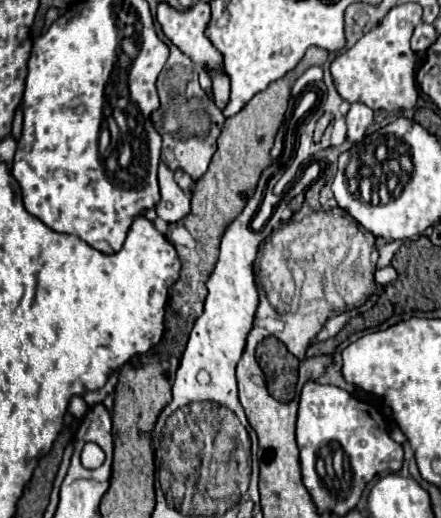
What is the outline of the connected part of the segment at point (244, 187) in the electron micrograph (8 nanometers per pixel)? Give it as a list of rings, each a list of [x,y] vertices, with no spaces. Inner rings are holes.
[[[318,47],[308,49],[304,59],[296,65],[296,69],[292,69],[282,81],[274,81],[274,85],[270,85],[270,89],[264,89],[262,93],[254,95],[248,101],[246,109],[242,109],[242,113],[236,113],[234,117],[226,119],[226,123],[222,127],[222,135],[218,139],[218,151],[212,157],[210,169],[206,171],[204,177],[200,177],[196,181],[194,193],[192,193],[190,217],[186,217],[182,221],[184,227],[190,231],[190,235],[196,237],[196,247],[194,249],[178,247],[182,271],[180,271],[180,279],[170,289],[168,311],[172,311],[172,313],[166,317],[166,333],[174,333],[174,357],[176,359],[182,355],[182,349],[188,341],[190,327],[194,325],[194,319],[198,317],[196,315],[198,307],[202,311],[202,305],[206,299],[206,281],[218,261],[218,247],[220,247],[222,233],[236,219],[236,215],[242,213],[246,201],[254,195],[254,189],[256,189],[256,183],[258,183],[262,171],[266,167],[270,167],[270,163],[272,163],[270,149],[272,149],[274,137],[284,121],[288,101],[290,101],[290,89],[308,67],[312,67],[312,65],[322,67],[326,63],[326,59],[328,59],[328,53],[324,49],[318,49]],[[242,149],[244,149],[244,155],[242,155]],[[184,327],[188,327],[188,329],[184,329]]]

